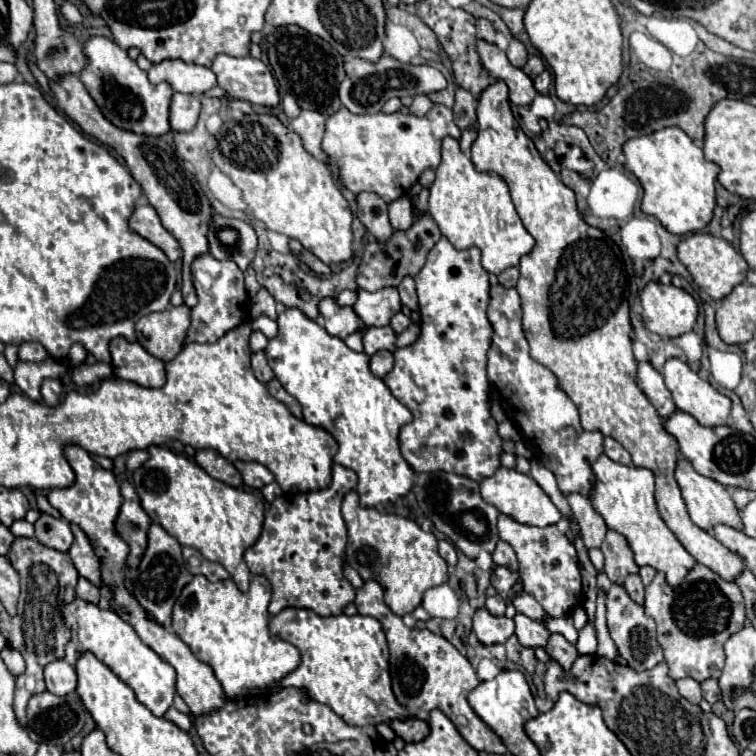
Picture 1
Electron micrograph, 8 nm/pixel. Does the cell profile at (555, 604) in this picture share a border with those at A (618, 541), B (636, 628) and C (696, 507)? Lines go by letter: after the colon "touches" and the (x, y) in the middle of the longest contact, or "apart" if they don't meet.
A: apart
B: apart
C: apart

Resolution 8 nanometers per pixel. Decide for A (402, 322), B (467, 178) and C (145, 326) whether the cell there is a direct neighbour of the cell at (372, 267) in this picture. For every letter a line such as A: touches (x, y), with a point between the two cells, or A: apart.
A: apart
B: touches (435, 223)
C: apart

